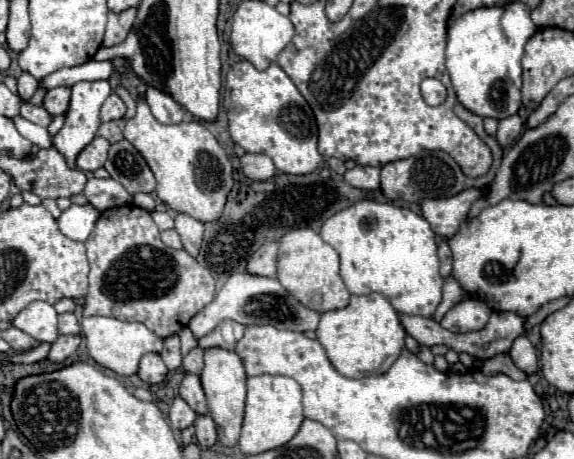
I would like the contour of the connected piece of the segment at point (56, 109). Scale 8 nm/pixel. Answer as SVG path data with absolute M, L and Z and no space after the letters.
M56 87L56 89L46 91L42 107L52 117L56 117L56 115L64 115L68 111L68 103L70 103L70 89L68 87Z

